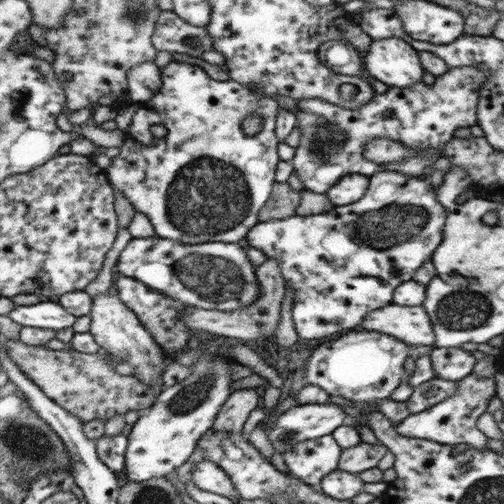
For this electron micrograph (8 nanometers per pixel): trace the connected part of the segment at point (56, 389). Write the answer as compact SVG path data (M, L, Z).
M19 339L2 340L8 356L50 400L74 414L83 423L94 419L108 421L116 414L129 410L149 409L164 389L163 384L146 385L138 377L120 376L110 366L104 353L86 354L76 351L53 350L45 345L32 346Z

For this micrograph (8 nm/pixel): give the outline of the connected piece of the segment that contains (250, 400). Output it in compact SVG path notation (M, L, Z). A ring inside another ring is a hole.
M240 389L230 393L228 399L222 403L211 429L241 434L250 412L260 406L261 400L261 390Z

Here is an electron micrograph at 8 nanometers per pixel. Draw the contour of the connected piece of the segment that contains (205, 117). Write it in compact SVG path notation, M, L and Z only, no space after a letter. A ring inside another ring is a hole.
M173 59L170 63L160 68L160 76L162 84L160 90L147 101L142 101L139 104L139 109L133 116L132 123L126 133L125 142L122 143L120 154L112 159L112 165L105 168L105 174L109 184L113 190L122 191L122 194L130 201L130 204L136 209L136 212L144 214L157 236L160 238L168 238L168 240L175 240L182 244L204 244L204 242L238 242L249 234L250 229L256 224L259 224L258 214L260 210L266 205L269 196L272 193L275 184L275 173L279 157L277 154L277 136L275 133L276 117L280 107L277 100L272 97L260 97L256 93L252 93L248 87L230 79L229 81L218 81L212 79L204 69L200 66L192 65L186 62L180 62ZM258 112L258 116L262 118L262 129L256 135L246 135L242 131L241 120L250 113ZM154 124L162 124L167 132L162 138L156 138L150 131Z

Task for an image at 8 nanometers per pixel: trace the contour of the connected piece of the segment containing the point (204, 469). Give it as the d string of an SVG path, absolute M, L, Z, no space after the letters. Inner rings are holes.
M212 461L198 462L192 470L192 481L198 489L220 494L220 496L230 500L240 496L240 493L236 491L236 487L234 487L234 483L232 483L232 479L228 477L228 473L218 466L218 463Z

